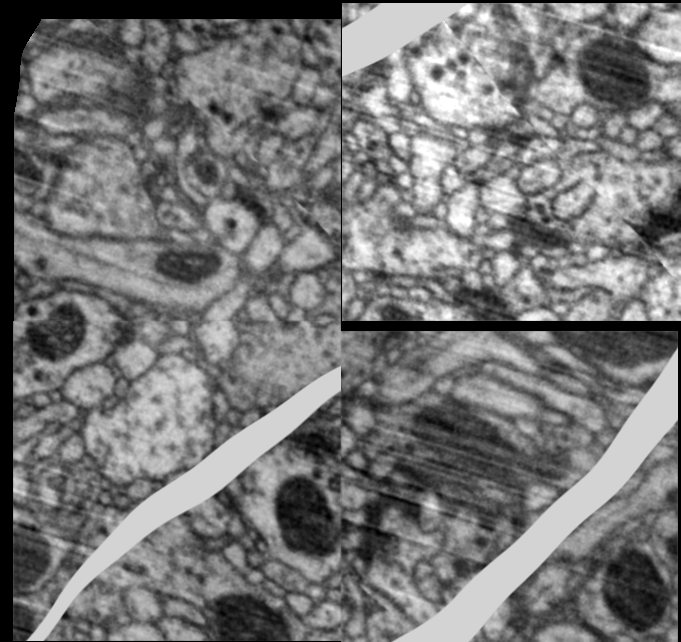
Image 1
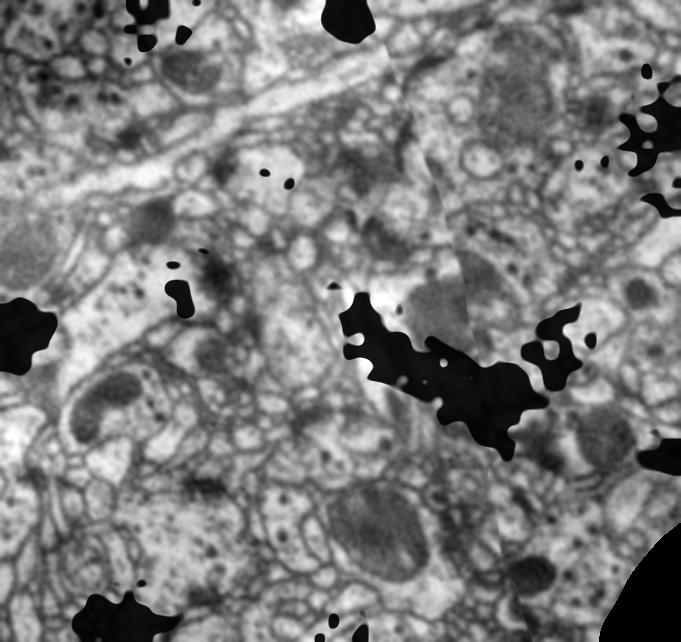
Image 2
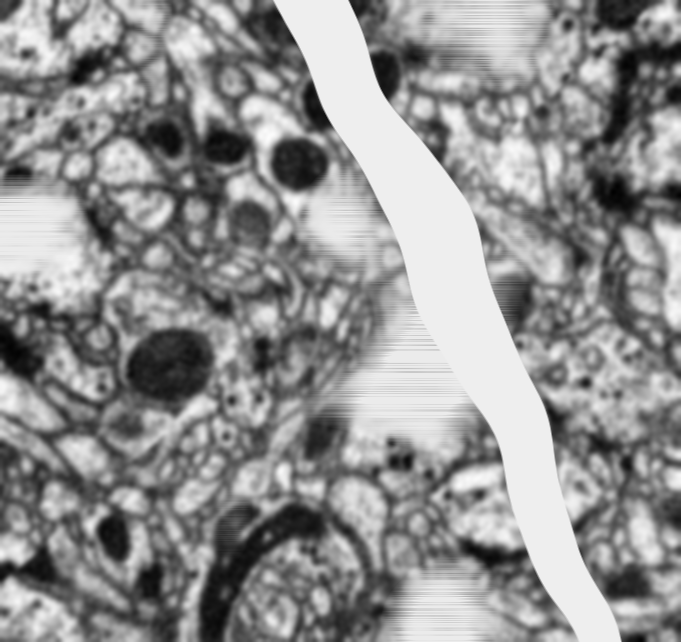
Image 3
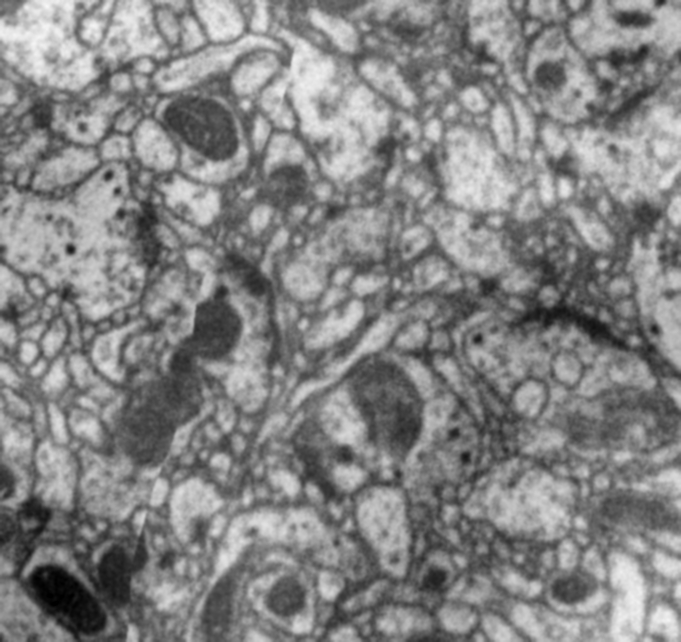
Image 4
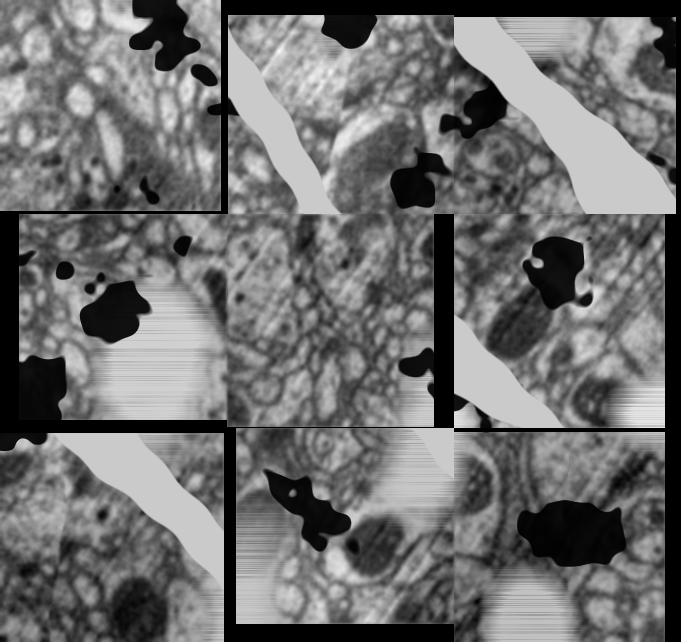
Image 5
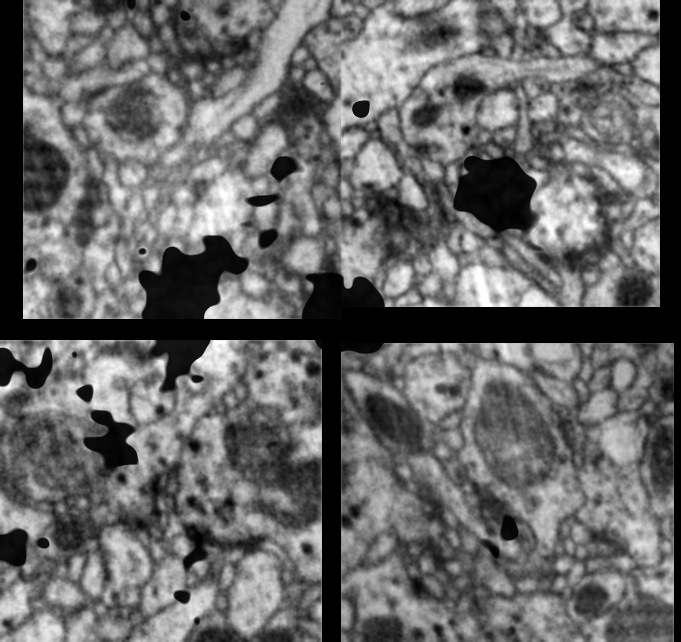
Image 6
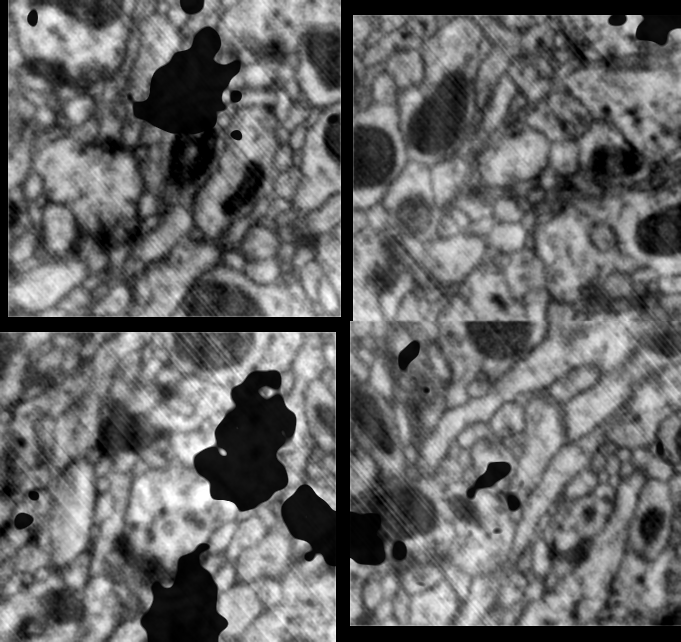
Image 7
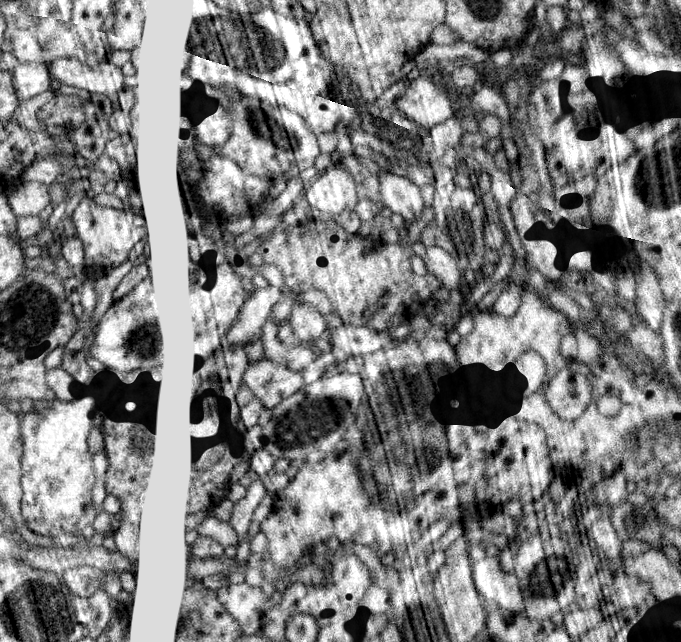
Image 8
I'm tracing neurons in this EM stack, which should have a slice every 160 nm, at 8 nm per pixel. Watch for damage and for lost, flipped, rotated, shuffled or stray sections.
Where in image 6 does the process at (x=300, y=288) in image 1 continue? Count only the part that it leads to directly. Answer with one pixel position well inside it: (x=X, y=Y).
(x=304, y=257)

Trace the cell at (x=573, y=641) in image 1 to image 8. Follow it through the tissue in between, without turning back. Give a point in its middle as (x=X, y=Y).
(x=497, y=586)

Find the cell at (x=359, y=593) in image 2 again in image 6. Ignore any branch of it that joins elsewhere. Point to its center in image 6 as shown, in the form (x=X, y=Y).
(x=601, y=405)

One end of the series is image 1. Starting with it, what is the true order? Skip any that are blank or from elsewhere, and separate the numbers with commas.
1, 5, 8, 6, 2, 4, 3, 7

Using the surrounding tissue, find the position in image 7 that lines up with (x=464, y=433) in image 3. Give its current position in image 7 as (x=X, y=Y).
(x=196, y=444)

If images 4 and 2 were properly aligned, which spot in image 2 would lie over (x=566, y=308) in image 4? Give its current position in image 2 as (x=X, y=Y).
(x=407, y=123)

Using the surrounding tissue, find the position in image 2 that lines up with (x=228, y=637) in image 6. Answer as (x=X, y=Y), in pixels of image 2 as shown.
(x=649, y=299)

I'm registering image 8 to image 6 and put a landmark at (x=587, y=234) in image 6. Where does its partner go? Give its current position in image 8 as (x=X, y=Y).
(x=79, y=253)

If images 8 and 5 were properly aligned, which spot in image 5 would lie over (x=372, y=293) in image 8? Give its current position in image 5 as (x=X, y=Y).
(x=336, y=85)

